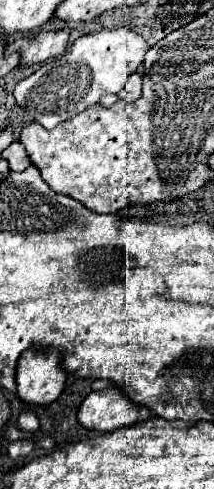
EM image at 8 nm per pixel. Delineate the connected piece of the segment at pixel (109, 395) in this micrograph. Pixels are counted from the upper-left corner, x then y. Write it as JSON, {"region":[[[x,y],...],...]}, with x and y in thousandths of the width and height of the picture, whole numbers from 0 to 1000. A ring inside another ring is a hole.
{"region":[[[509,791],[500,800],[416,804],[360,840],[360,861],[397,877],[537,881],[696,853],[687,832],[650,832],[603,820],[556,796]]]}

